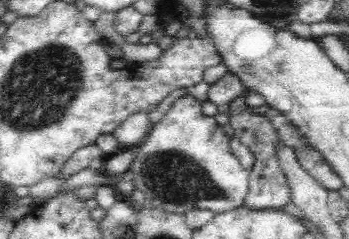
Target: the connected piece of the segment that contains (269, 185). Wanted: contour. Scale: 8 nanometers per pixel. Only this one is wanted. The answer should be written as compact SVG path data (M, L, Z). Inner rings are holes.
M244 93L230 101L229 117L230 124L234 127L234 136L240 138L244 145L254 152L255 165L249 172L249 189L244 199L244 206L252 210L281 210L284 205L291 203L290 187L288 180L284 176L284 171L280 170L280 164L275 156L275 143L280 140L274 126L268 119L268 114L260 115L248 111Z

